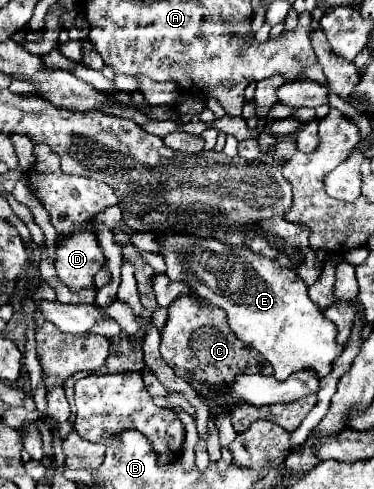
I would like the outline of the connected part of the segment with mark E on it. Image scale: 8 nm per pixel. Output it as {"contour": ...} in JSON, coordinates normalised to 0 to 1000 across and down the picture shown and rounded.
{"contour":[[[422,481],[428,501],[439,501],[433,521],[444,530],[444,562],[460,575],[503,575],[535,607],[572,620],[578,628],[610,640],[610,661],[631,689],[652,701],[674,706],[684,718],[706,726],[706,734],[733,751],[733,771],[759,779],[770,767],[813,755],[834,755],[845,771],[872,771],[888,759],[888,742],[904,726],[914,726],[920,706],[898,701],[904,673],[866,648],[866,636],[840,624],[824,607],[824,587],[813,575],[743,534],[701,526],[663,505],[615,505],[572,485],[519,485],[519,481]]]}

